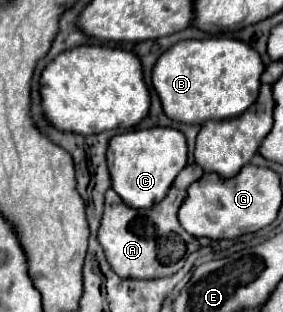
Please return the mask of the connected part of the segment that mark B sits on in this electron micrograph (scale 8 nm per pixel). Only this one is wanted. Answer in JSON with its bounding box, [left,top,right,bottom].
[152,38,264,124]

